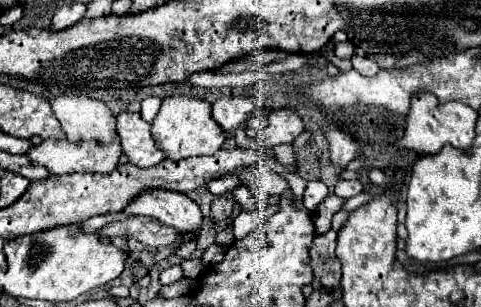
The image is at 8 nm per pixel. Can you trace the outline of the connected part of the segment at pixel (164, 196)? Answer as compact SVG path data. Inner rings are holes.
M147 190L141 196L137 196L123 212L117 214L105 214L95 216L85 222L81 222L79 232L97 232L107 220L121 220L127 216L153 216L165 226L173 226L179 232L193 232L201 228L203 214L195 200L191 200L187 194L169 192L169 190Z

